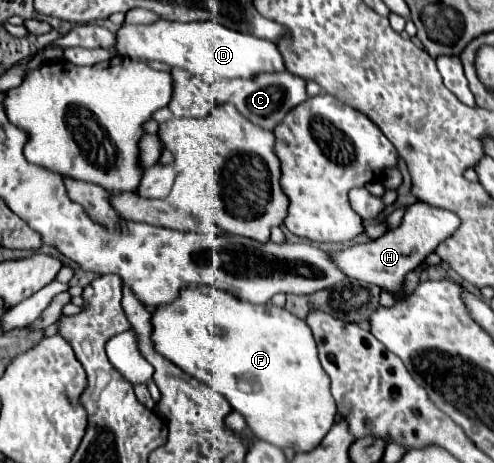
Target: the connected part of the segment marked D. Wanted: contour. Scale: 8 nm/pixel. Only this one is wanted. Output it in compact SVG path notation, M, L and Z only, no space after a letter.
M160 19L150 25L124 23L116 33L114 49L84 49L84 47L64 49L64 59L72 61L74 65L96 65L118 55L130 57L130 59L162 61L162 63L168 63L170 67L190 71L204 83L214 83L214 81L232 79L232 77L254 77L256 73L284 71L282 55L276 43L232 31L216 21L178 23L178 21Z

